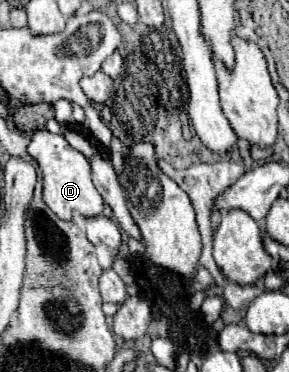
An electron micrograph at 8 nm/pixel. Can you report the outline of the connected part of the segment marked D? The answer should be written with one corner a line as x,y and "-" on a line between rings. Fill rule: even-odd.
38,130
34,132
30,146
28,146
30,156
38,162
42,170
42,186
44,186
44,202
56,216
62,220
72,220
72,214
78,212
84,218
94,218
100,216
104,210
104,202
96,186
92,184
92,170
90,162
76,152
64,136
52,134
48,130

